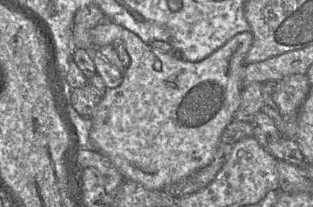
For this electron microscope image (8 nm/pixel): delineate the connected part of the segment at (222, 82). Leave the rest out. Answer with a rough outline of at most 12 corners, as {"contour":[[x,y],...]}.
{"contour":[[105,18],[93,48],[130,64],[90,139],[150,190],[210,164],[253,42],[203,60],[156,50]]}

